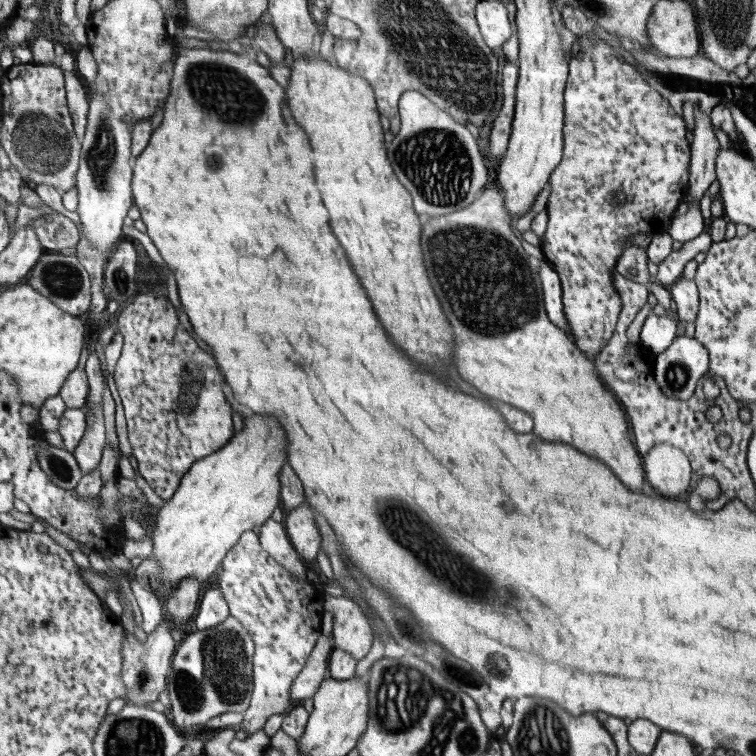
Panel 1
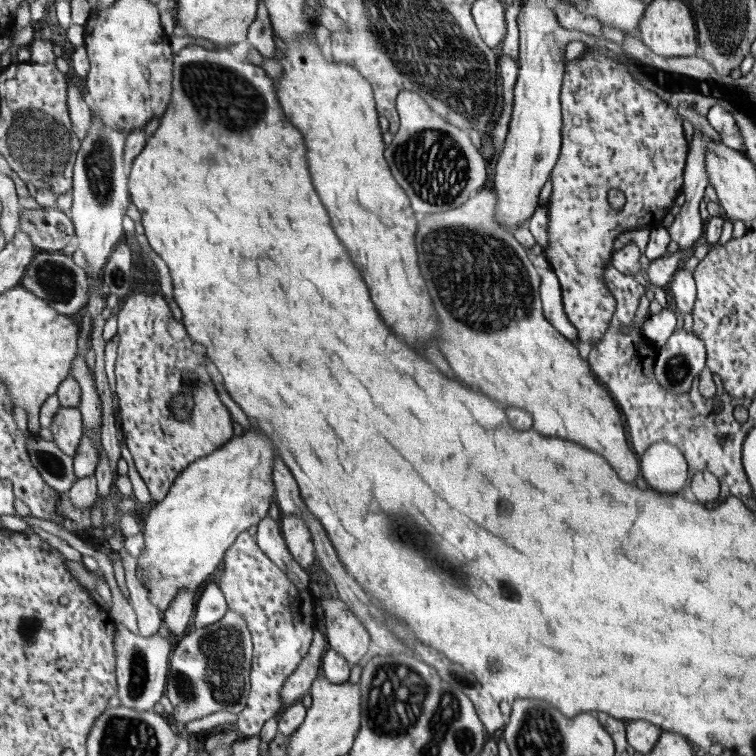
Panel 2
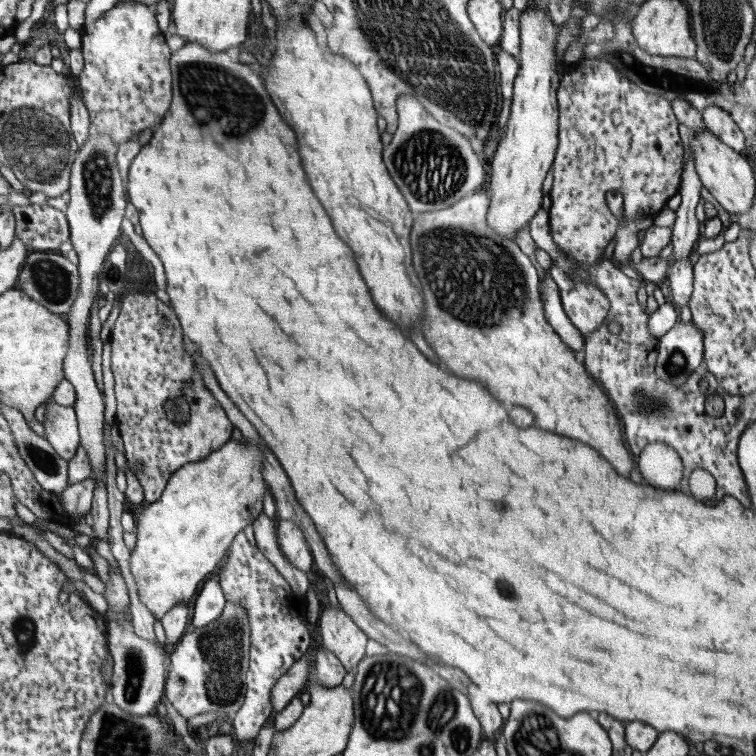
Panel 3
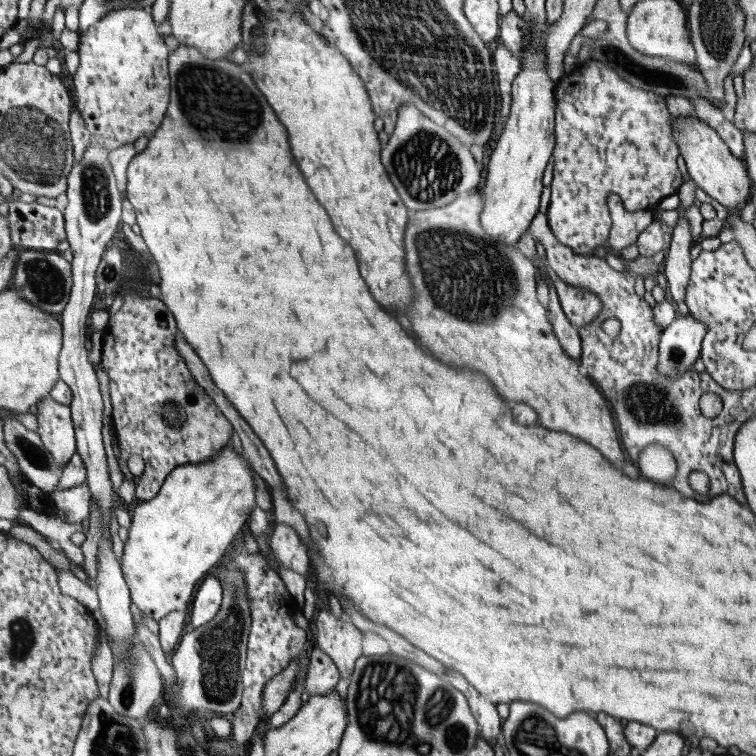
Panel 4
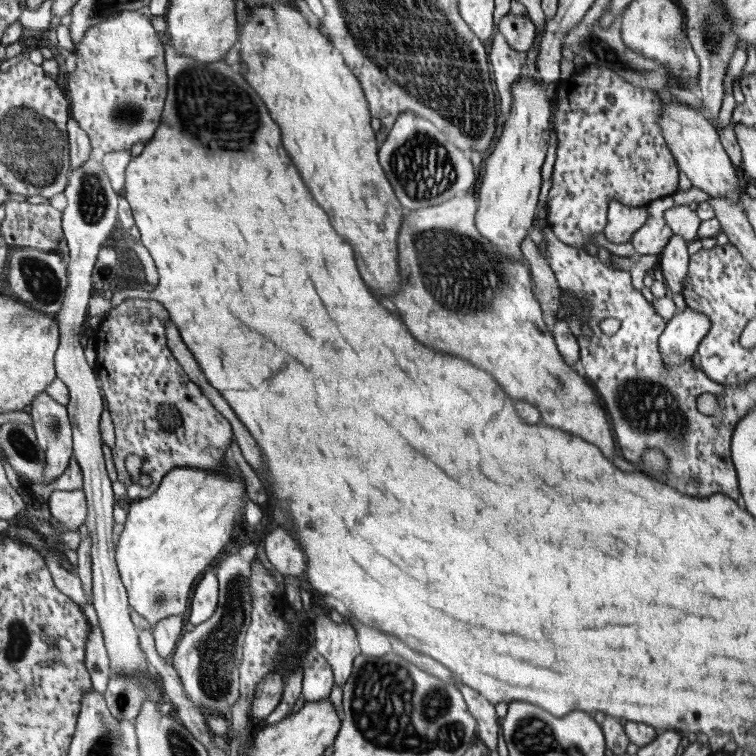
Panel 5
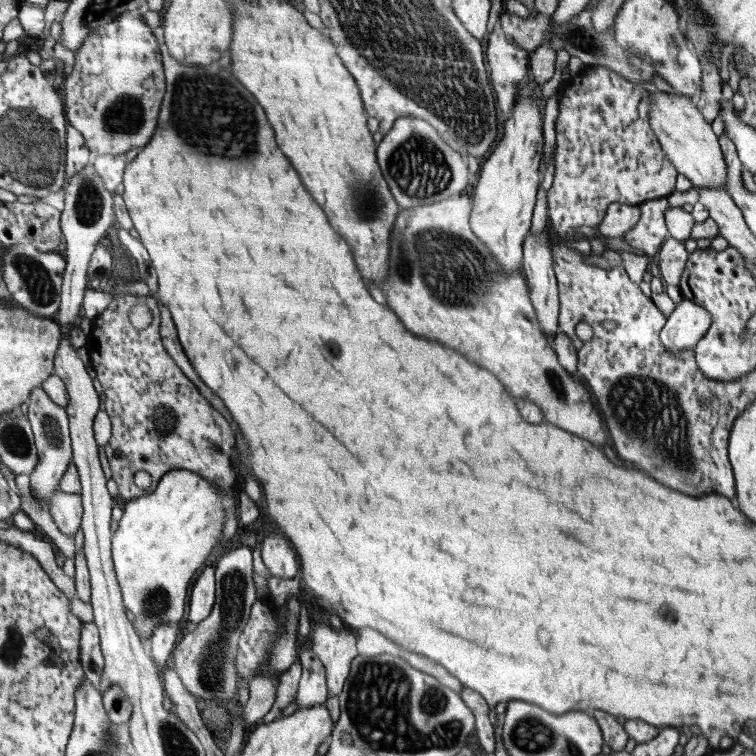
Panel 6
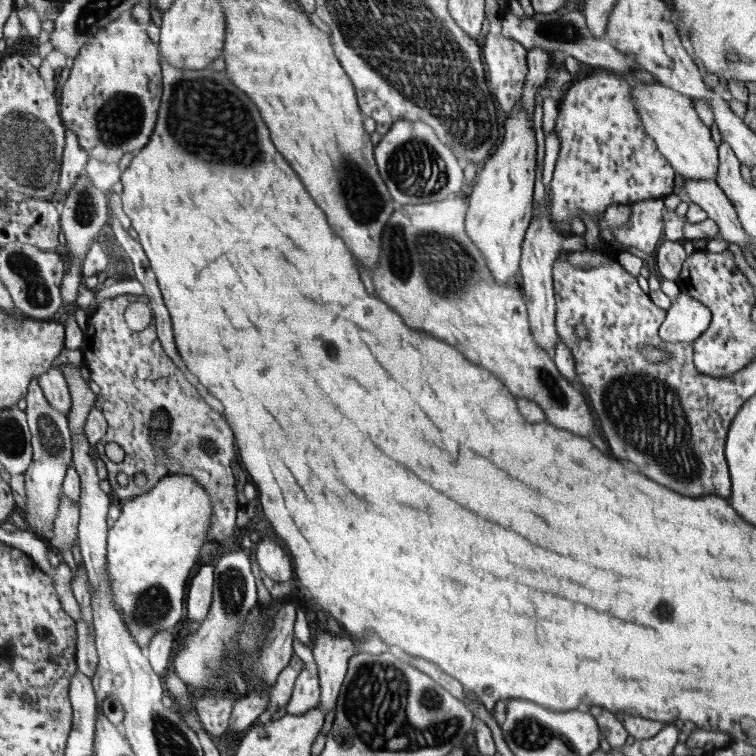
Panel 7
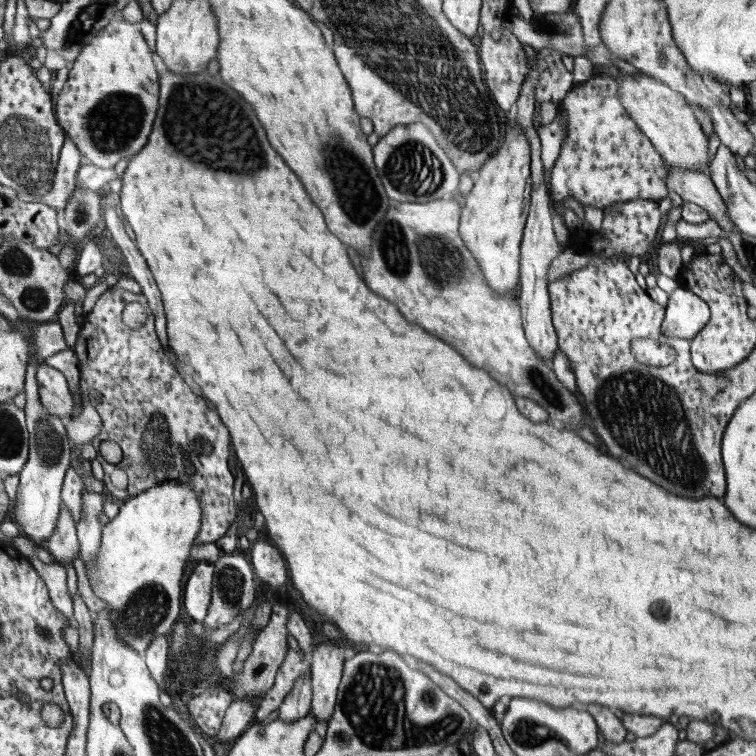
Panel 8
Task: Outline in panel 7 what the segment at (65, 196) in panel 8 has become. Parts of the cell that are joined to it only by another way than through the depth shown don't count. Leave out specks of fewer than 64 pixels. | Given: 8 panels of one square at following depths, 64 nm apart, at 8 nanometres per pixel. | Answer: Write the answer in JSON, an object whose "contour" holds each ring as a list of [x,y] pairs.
{"contour":[[[69,132],[66,137],[65,157],[62,158],[62,176],[58,183],[58,190],[54,194],[62,192],[62,202],[65,201],[67,192],[72,188],[74,181],[85,170],[89,154],[80,146],[74,132]]]}

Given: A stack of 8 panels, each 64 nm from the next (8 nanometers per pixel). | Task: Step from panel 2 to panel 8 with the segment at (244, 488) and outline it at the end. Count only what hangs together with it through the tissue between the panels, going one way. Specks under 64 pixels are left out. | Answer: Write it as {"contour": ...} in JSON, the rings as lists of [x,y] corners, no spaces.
{"contour":[[[168,481],[122,501],[119,513],[102,527],[102,541],[97,558],[90,562],[84,560],[91,589],[110,606],[108,612],[117,627],[118,636],[143,657],[154,639],[171,633],[180,617],[180,584],[184,584],[184,570],[190,562],[194,540],[197,540],[197,535],[204,526],[201,499],[202,496],[196,494],[193,484]]]}

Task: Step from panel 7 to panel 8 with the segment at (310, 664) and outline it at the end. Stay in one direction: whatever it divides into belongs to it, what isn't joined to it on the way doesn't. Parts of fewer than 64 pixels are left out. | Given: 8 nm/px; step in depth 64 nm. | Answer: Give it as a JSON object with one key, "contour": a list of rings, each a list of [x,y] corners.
{"contour":[[[310,672],[296,682],[292,692],[282,702],[278,719],[292,722],[304,718],[311,710],[312,699],[313,684]]]}

